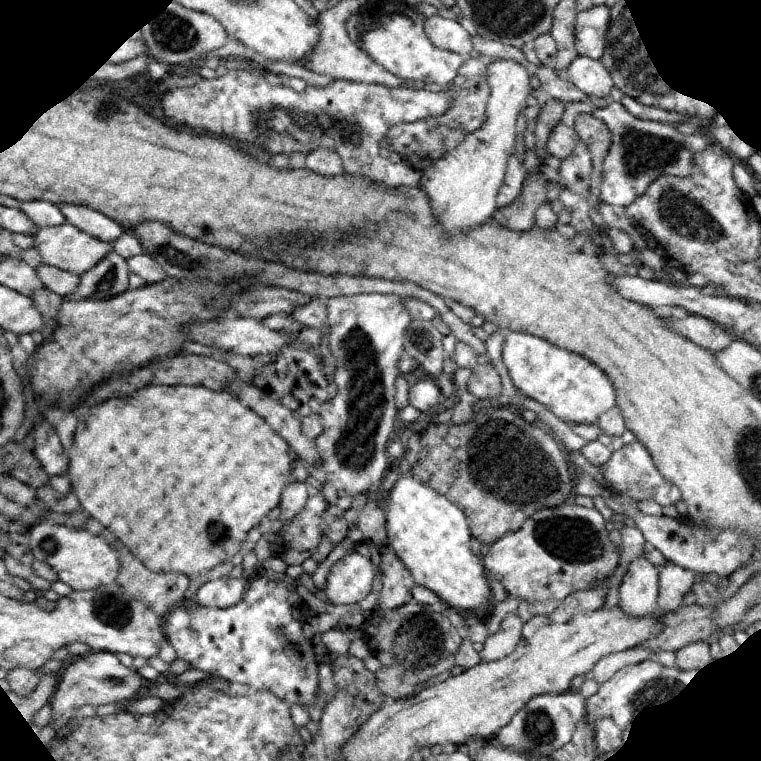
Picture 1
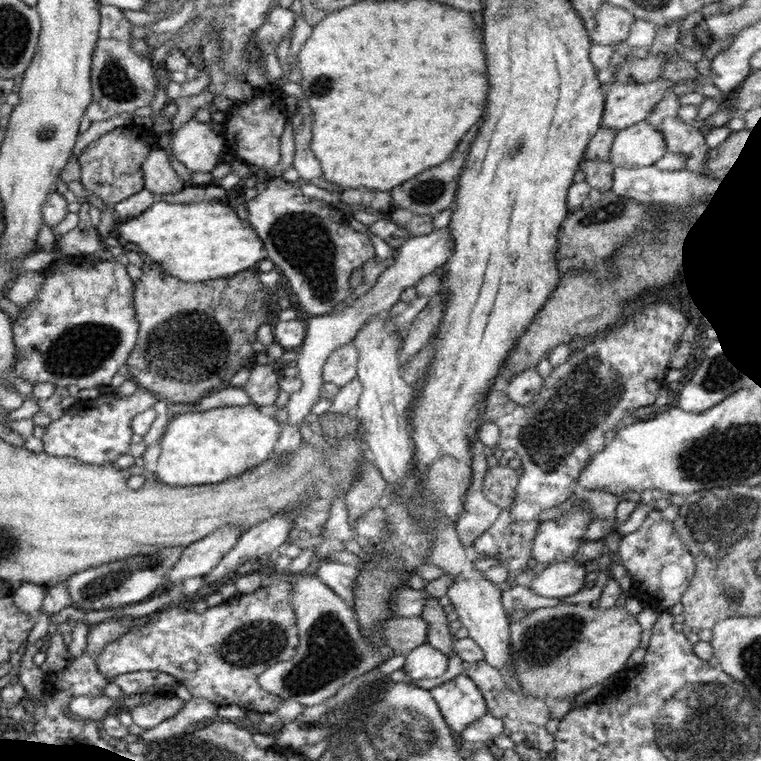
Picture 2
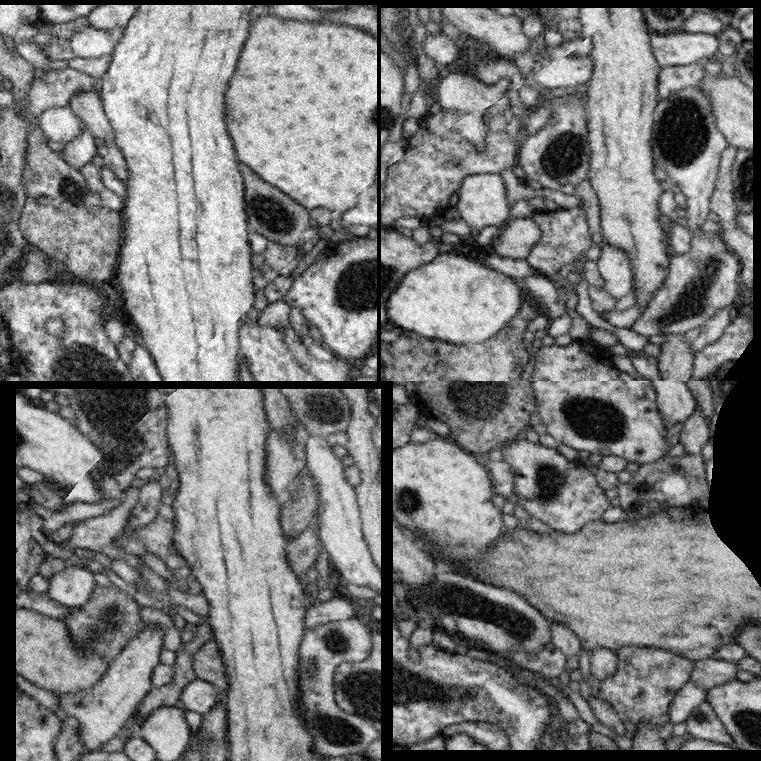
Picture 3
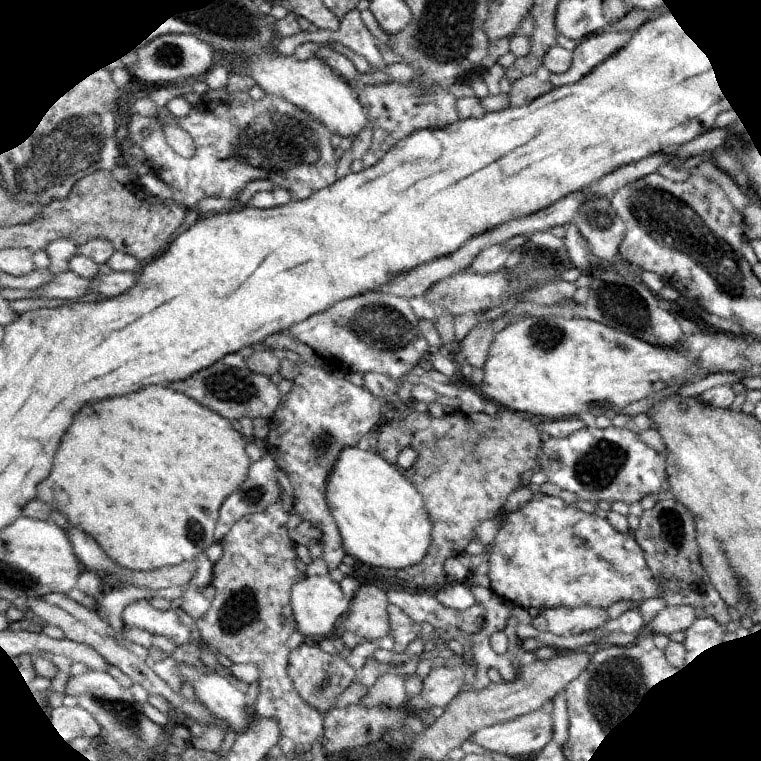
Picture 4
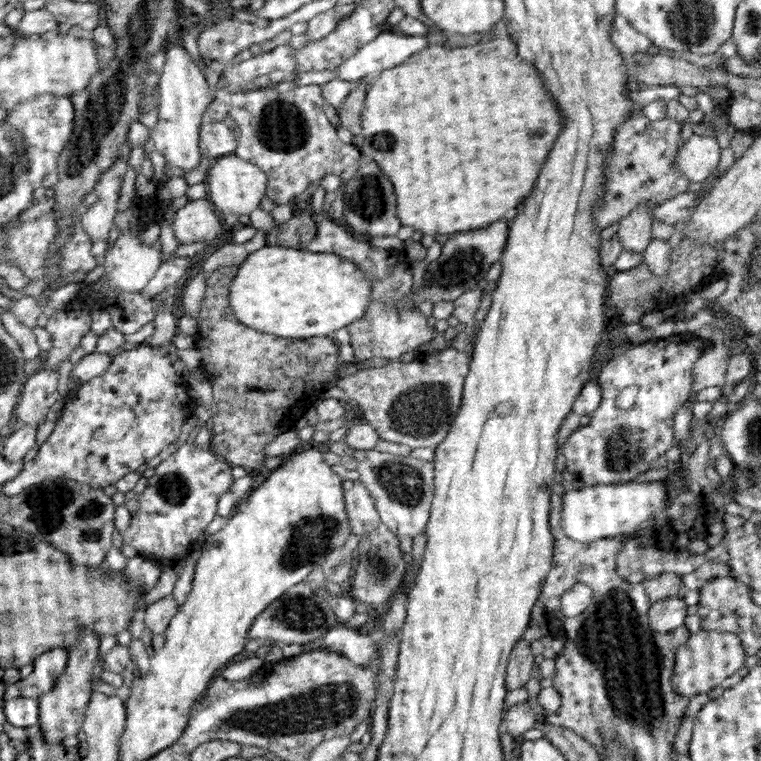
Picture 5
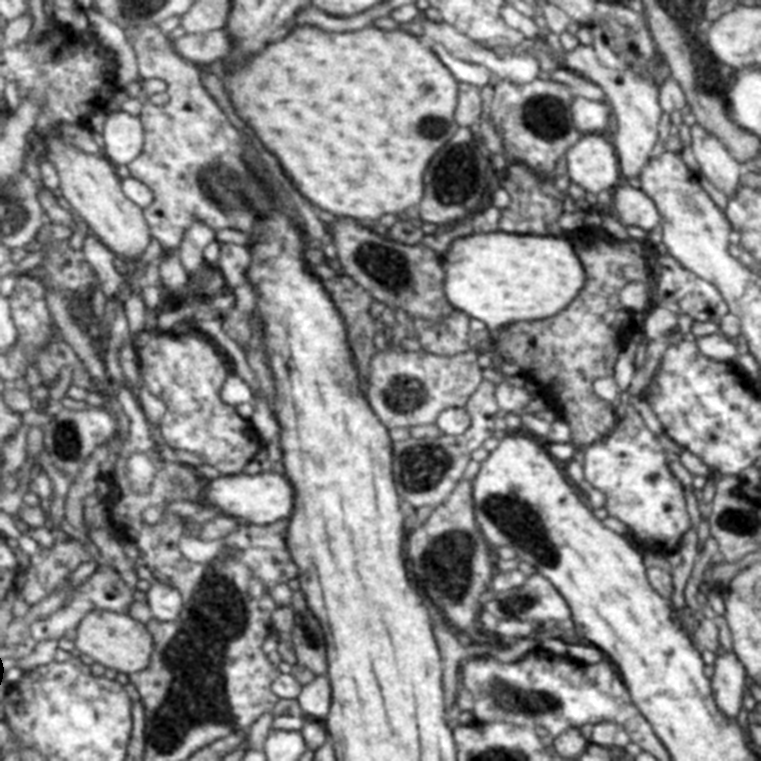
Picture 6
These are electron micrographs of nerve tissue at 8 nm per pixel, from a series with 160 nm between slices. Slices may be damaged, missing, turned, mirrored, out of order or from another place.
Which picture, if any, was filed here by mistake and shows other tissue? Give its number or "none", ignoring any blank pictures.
none

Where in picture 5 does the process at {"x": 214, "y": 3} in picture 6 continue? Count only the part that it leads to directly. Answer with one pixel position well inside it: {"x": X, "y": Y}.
{"x": 625, "y": 38}

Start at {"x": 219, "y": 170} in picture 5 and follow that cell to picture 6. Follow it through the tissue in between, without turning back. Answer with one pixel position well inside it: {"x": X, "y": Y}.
{"x": 593, "y": 165}

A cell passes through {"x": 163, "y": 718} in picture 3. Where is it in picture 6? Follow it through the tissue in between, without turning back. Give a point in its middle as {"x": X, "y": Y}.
{"x": 282, "y": 748}

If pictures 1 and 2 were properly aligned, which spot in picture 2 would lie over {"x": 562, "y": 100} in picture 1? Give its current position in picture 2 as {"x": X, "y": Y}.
{"x": 427, "y": 626}

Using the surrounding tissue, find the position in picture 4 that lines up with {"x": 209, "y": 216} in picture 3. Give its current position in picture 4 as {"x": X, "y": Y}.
{"x": 183, "y": 332}

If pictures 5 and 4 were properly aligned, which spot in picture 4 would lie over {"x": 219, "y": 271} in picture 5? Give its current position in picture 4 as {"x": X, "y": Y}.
{"x": 394, "y": 575}

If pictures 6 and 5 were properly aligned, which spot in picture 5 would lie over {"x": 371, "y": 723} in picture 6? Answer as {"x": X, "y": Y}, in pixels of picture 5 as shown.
{"x": 453, "y": 737}

